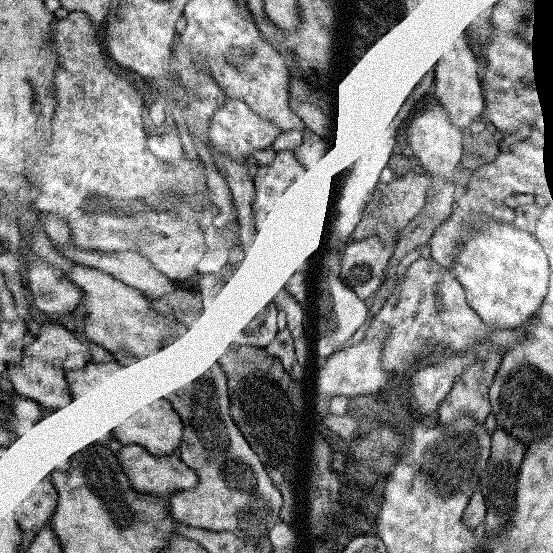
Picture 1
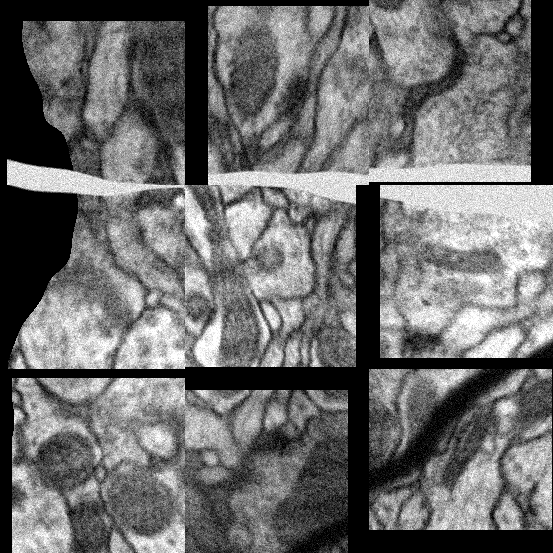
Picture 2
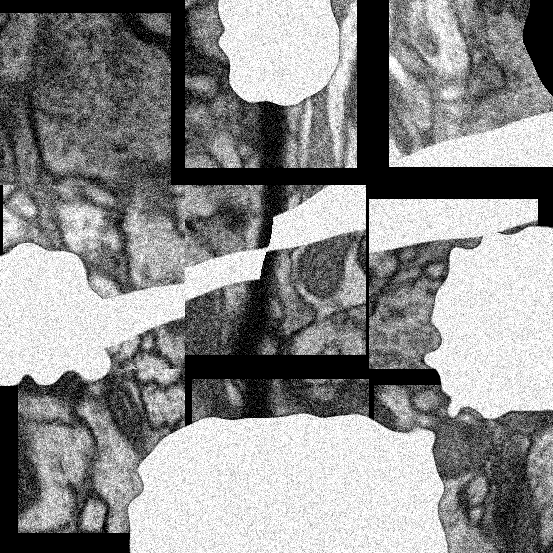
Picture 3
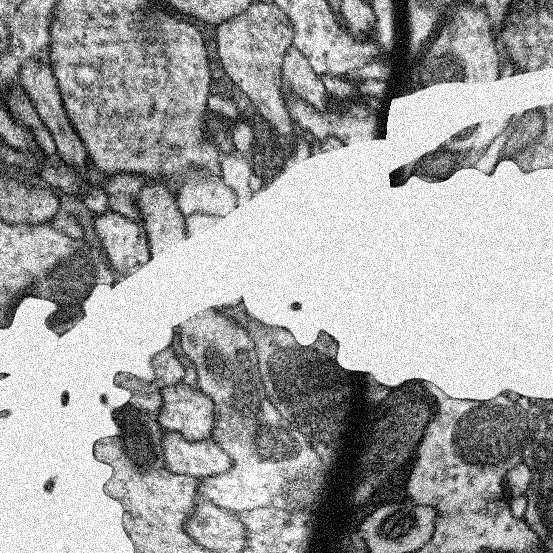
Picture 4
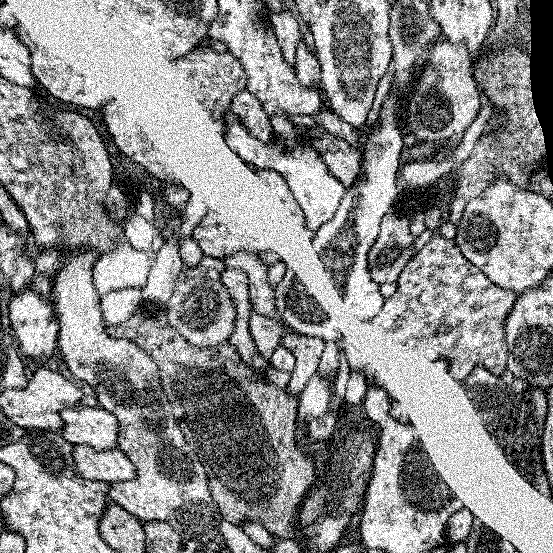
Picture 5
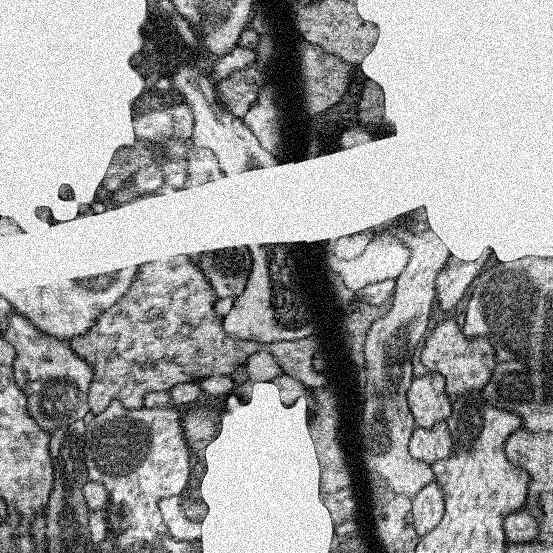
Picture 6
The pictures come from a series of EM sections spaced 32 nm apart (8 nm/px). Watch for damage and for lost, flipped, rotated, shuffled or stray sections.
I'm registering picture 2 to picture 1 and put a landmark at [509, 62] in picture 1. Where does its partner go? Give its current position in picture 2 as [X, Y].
[57, 67]

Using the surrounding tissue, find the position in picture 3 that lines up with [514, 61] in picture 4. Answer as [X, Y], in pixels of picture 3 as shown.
[481, 52]

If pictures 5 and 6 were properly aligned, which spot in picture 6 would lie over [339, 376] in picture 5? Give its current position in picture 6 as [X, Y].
[243, 374]

